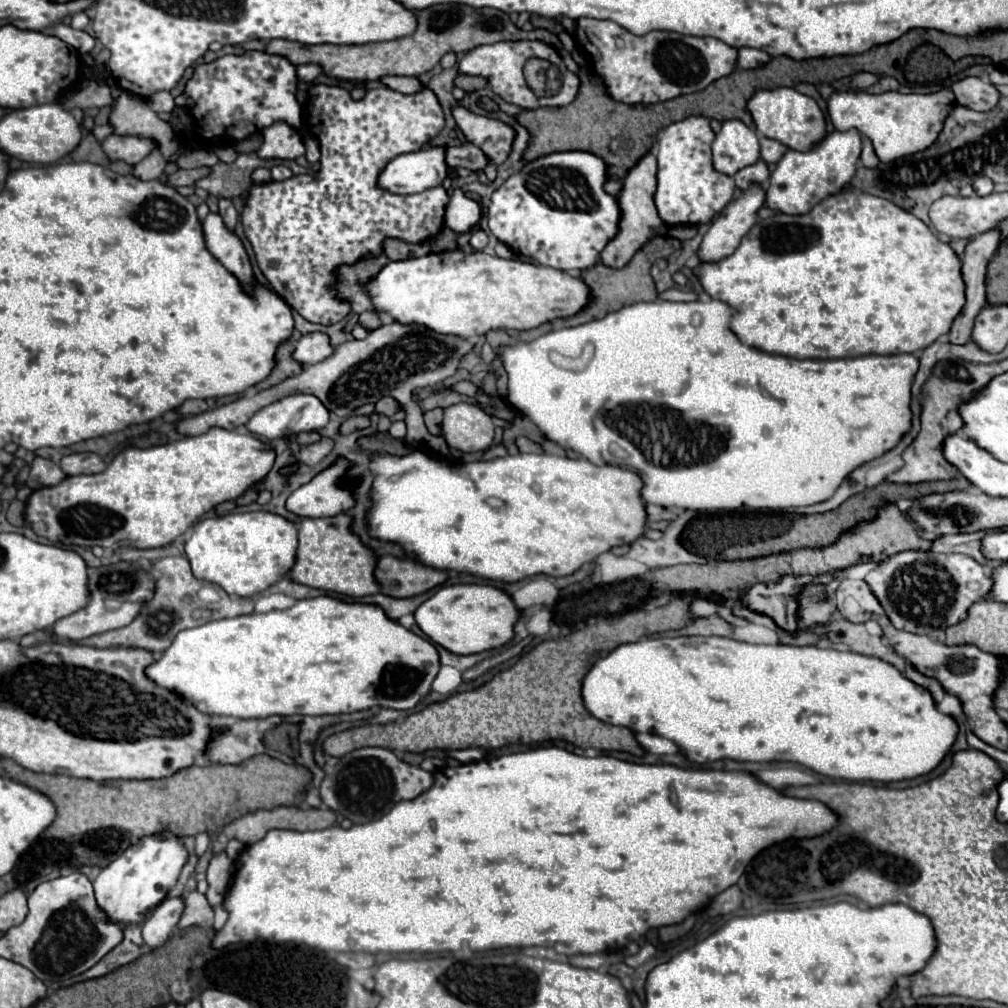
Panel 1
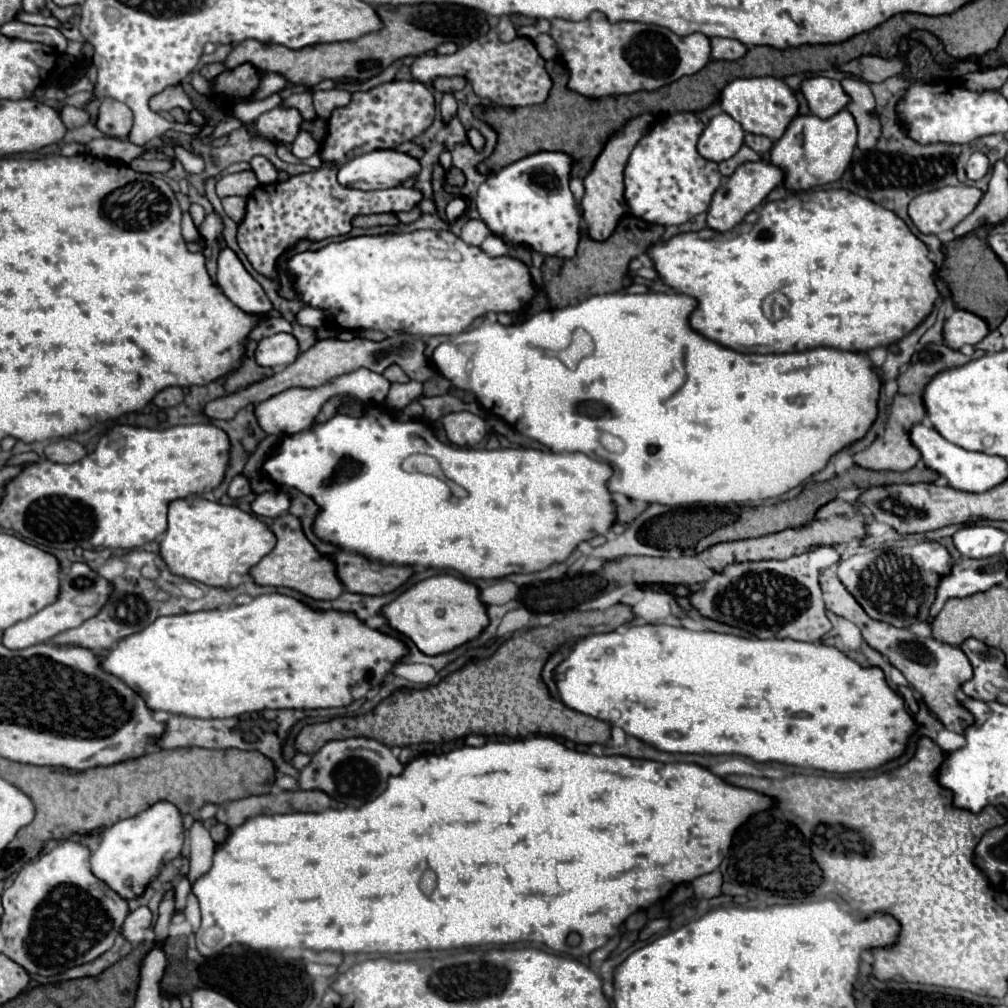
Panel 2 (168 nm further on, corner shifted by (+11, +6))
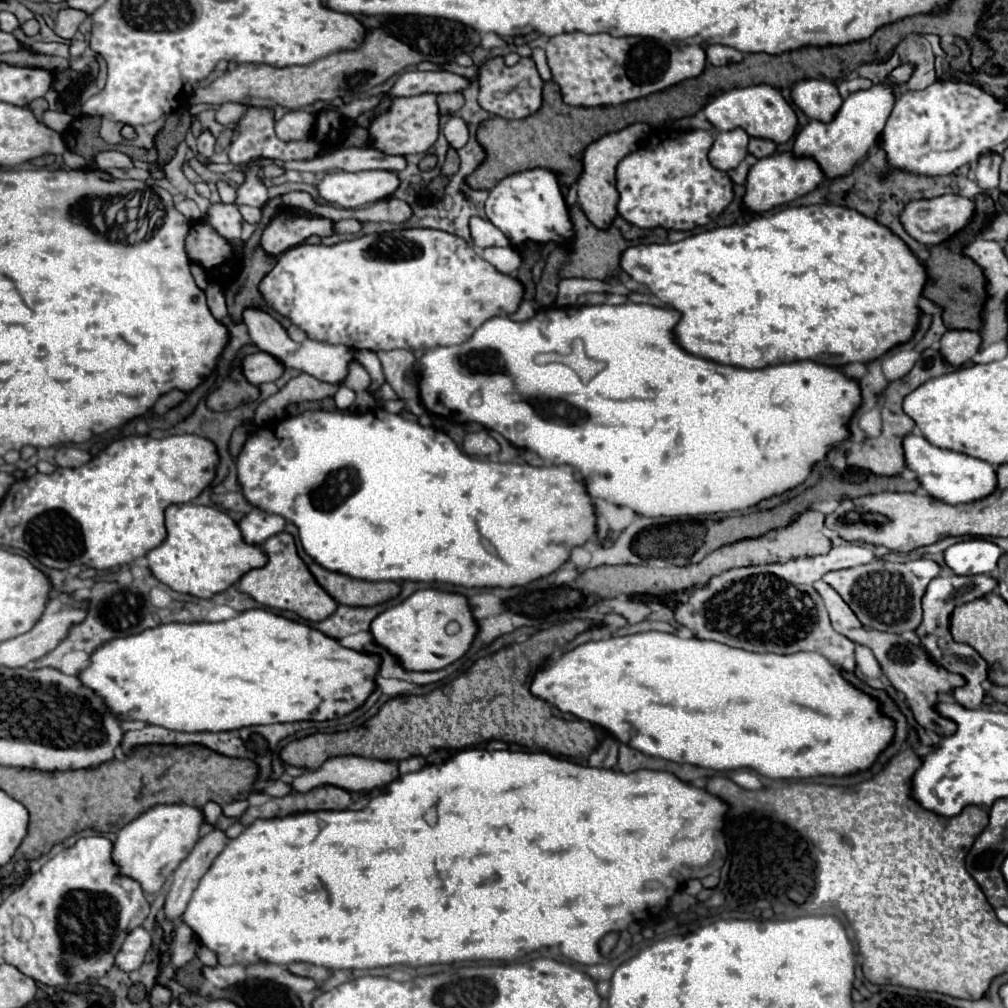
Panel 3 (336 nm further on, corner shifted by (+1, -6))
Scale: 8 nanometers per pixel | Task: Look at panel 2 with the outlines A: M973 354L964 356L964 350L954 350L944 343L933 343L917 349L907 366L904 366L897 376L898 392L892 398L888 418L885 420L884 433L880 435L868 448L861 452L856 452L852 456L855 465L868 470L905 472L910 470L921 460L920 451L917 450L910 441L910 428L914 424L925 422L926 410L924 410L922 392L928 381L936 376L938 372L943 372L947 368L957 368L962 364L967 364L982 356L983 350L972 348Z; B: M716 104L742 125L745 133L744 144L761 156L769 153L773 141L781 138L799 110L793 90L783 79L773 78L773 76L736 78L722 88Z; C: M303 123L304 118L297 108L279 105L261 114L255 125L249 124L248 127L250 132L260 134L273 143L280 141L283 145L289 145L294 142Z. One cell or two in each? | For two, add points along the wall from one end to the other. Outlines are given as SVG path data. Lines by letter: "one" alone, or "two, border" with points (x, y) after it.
A: one
B: two, border (745, 133), (765, 135), (773, 140)
C: one

